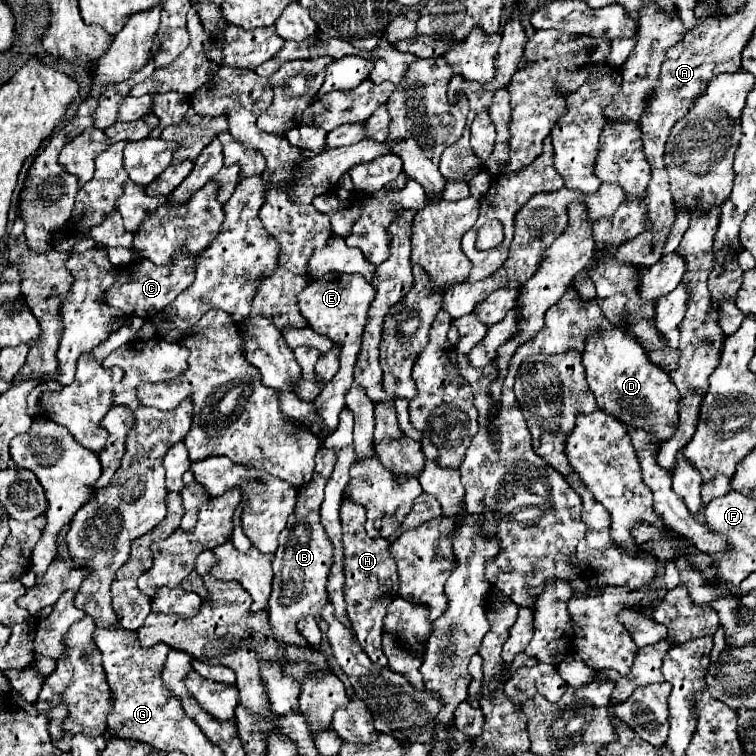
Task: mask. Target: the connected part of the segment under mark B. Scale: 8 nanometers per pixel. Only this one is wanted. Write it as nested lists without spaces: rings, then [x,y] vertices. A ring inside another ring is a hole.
[[[320,447],[316,453],[316,467],[312,481],[298,491],[294,513],[288,517],[286,529],[280,533],[280,547],[274,553],[274,581],[268,601],[269,620],[273,637],[282,645],[308,645],[296,627],[300,617],[320,617],[320,611],[330,603],[326,583],[332,567],[332,543],[320,523],[320,503],[324,497],[324,485],[334,469],[334,453]]]

